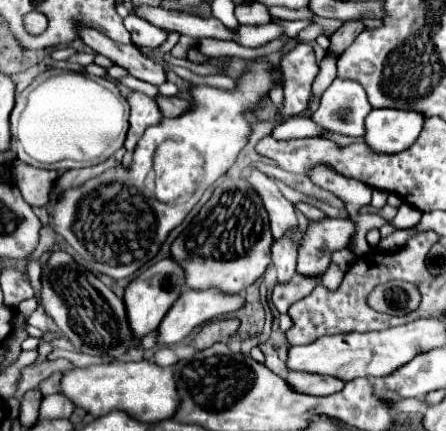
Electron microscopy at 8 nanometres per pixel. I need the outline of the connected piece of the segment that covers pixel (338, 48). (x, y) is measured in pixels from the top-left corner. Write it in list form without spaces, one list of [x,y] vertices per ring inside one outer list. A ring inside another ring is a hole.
[[[350,20],[350,22],[346,22],[342,28],[338,28],[332,36],[330,36],[330,48],[328,48],[328,52],[334,56],[336,54],[336,58],[356,40],[356,36],[360,34],[364,30],[364,26],[362,26],[362,22],[358,22],[358,20]]]

